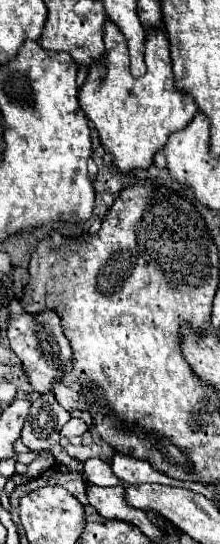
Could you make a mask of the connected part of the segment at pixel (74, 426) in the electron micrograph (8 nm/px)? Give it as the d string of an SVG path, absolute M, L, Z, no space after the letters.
M70 418L70 420L62 426L60 436L66 436L66 438L72 438L72 436L82 436L86 430L88 430L88 428L86 428L84 420L80 420L80 418Z

